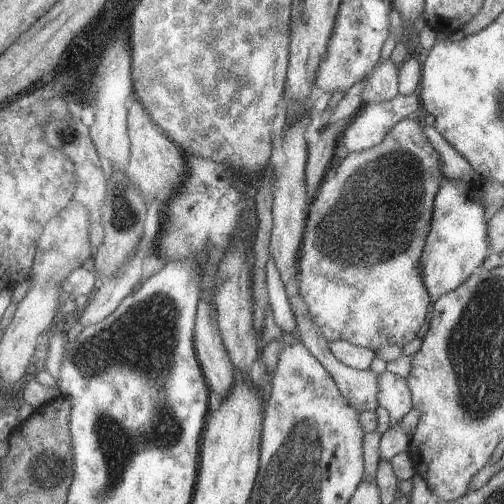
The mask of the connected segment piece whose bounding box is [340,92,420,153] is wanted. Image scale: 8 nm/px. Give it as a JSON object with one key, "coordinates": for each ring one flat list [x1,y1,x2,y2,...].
{"coordinates":[[413,92,408,96,398,94,392,100,378,104,364,104,352,116,340,140,349,153,357,153,376,146,385,134,394,128,408,114,412,114,420,105,418,94]]}

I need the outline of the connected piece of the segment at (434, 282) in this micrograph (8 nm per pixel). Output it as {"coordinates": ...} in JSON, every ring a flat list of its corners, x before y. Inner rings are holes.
{"coordinates":[[447,179,433,200,431,229,420,257,424,286,436,302,444,293,456,290,472,273,477,272,489,256,488,225,484,214,488,197,482,185,467,185]]}

